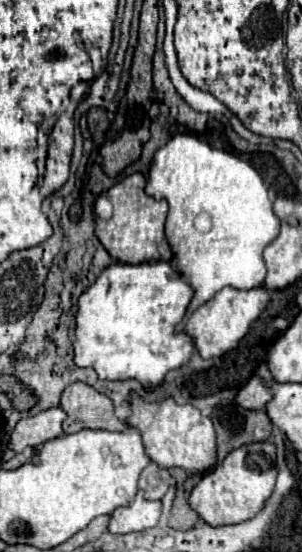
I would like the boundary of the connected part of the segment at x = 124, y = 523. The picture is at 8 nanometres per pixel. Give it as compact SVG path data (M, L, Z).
M138 495L130 505L118 507L112 513L108 531L110 533L132 533L150 529L158 523L162 511L162 501L148 501L142 495Z

